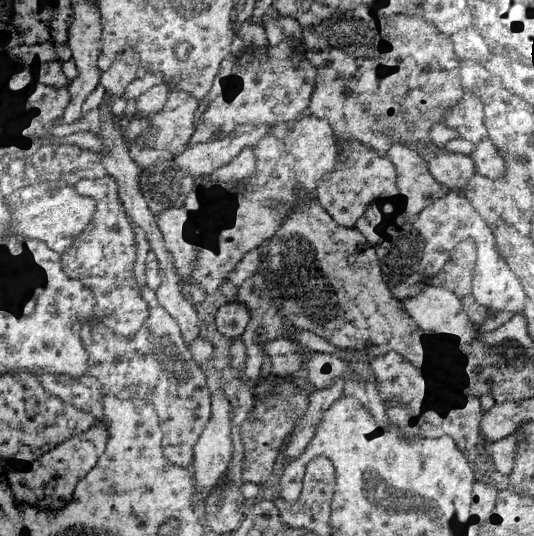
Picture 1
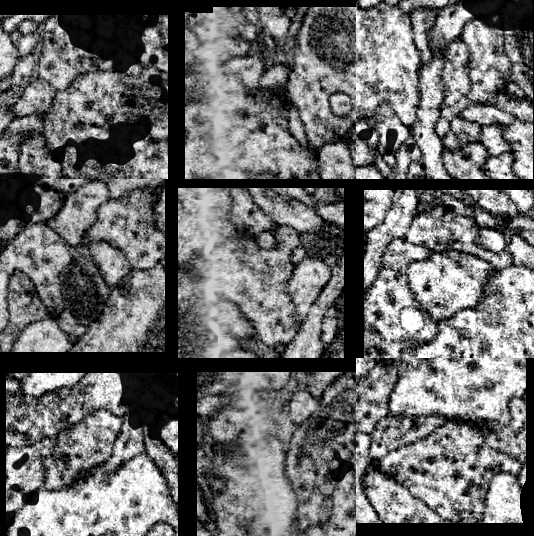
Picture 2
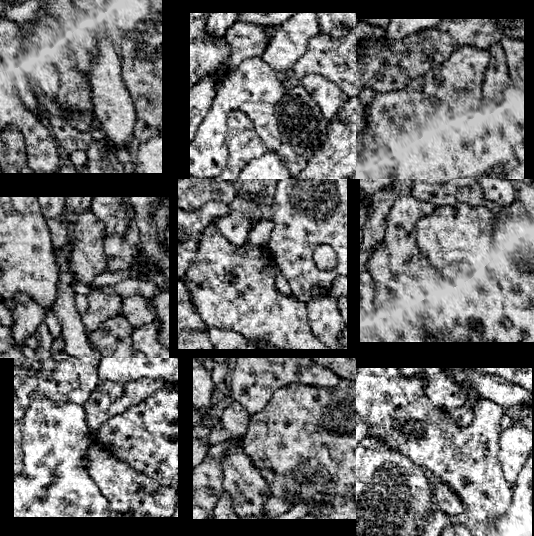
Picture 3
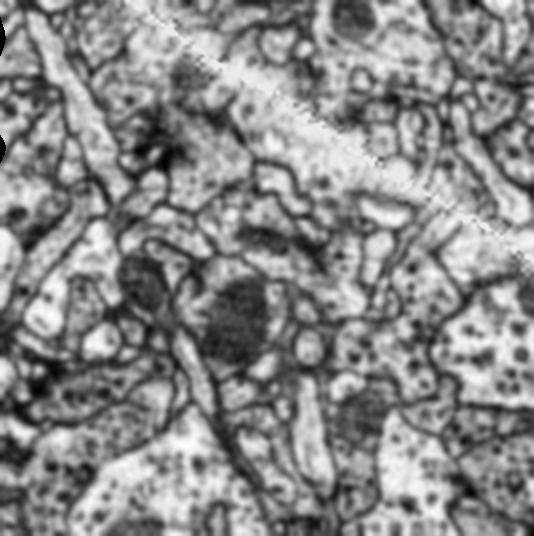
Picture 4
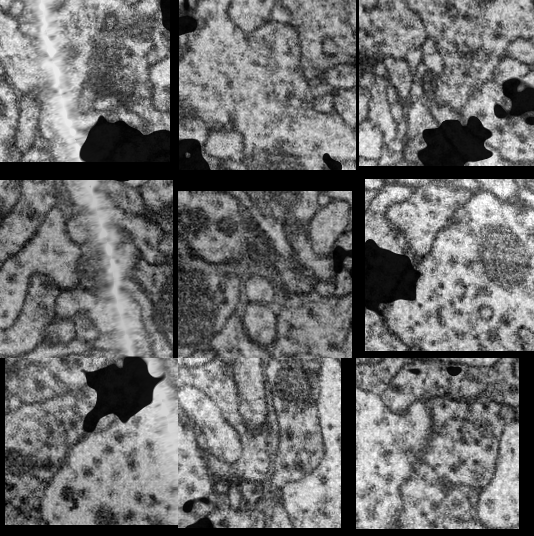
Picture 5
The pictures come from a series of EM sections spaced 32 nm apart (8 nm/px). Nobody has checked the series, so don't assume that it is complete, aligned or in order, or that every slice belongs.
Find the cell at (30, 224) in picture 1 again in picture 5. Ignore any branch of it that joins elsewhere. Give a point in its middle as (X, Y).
(428, 210)

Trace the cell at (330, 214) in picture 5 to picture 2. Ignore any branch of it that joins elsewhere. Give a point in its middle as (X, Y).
(307, 282)

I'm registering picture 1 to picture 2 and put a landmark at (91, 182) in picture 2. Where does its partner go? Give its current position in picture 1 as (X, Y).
(404, 144)

